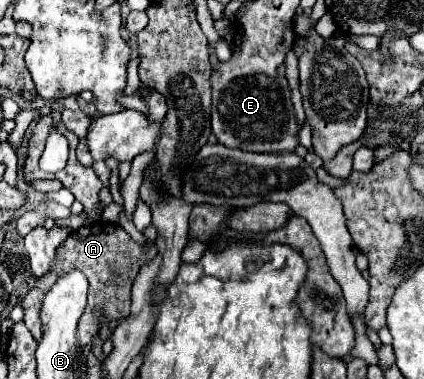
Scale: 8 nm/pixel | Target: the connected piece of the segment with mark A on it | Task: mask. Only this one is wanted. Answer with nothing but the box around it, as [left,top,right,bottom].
[21,221,157,349]

